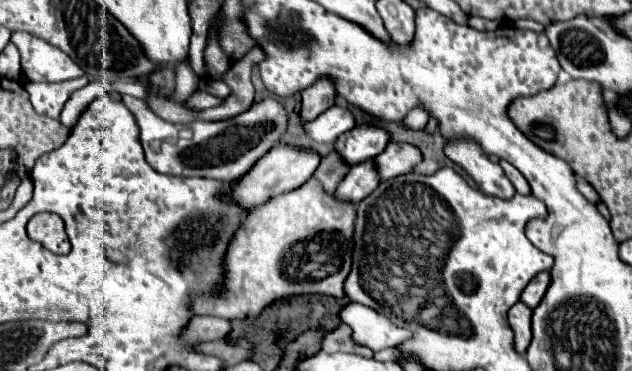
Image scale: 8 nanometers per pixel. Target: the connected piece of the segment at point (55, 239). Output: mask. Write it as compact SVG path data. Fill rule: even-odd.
M40 214L28 222L28 236L56 254L68 254L70 242L64 224L54 214Z

